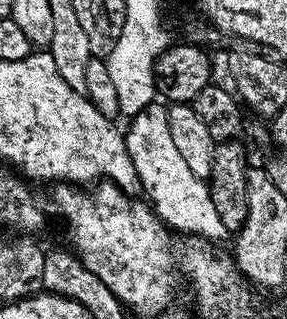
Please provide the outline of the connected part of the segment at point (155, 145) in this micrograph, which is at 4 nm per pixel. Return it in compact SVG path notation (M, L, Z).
M160 105L149 106L135 115L128 123L129 131L126 129L123 134L131 164L135 164L141 190L146 194L144 197L157 211L158 218L174 231L187 230L191 234L202 234L205 238L229 238L231 231L223 228L219 212L215 212L215 204L211 204L206 179L195 176L195 172L187 168L183 156L179 156L175 140L171 140L169 111Z

